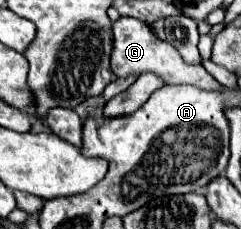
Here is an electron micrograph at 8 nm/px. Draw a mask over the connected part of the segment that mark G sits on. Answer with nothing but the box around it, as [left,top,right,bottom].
[111,17,222,89]

